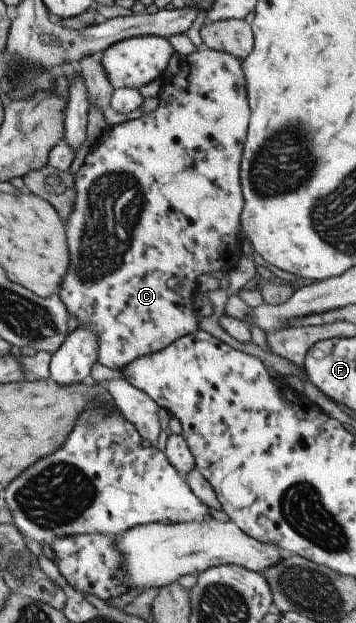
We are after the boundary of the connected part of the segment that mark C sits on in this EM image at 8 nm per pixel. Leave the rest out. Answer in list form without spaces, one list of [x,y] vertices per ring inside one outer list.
[[[200,48],[195,53],[189,54],[187,57],[182,57],[182,65],[181,70],[177,72],[175,75],[167,74],[163,79],[164,87],[161,91],[159,107],[155,108],[153,112],[149,112],[149,114],[144,114],[137,120],[129,120],[117,125],[113,125],[109,127],[102,138],[102,140],[97,144],[97,147],[94,148],[93,151],[90,152],[89,155],[85,158],[85,162],[83,162],[83,166],[77,170],[75,176],[75,187],[74,187],[74,206],[66,221],[64,222],[64,230],[66,235],[66,242],[68,247],[68,266],[63,276],[60,292],[58,296],[60,300],[63,302],[65,309],[69,315],[75,316],[77,319],[78,327],[82,327],[83,329],[88,329],[91,333],[96,335],[98,339],[98,354],[97,361],[101,363],[101,365],[105,367],[109,367],[110,369],[125,369],[131,362],[134,362],[137,358],[145,357],[151,354],[156,354],[161,350],[164,350],[167,346],[173,345],[173,342],[179,340],[179,338],[183,338],[187,334],[192,334],[198,330],[198,306],[197,306],[197,296],[199,294],[199,289],[197,285],[197,280],[204,274],[208,272],[225,272],[227,270],[232,270],[239,263],[242,255],[242,242],[243,238],[240,236],[242,233],[241,227],[241,214],[244,208],[244,197],[242,194],[241,184],[240,184],[240,163],[242,160],[242,153],[244,150],[244,145],[247,139],[248,134],[248,123],[250,122],[250,105],[248,100],[247,93],[247,80],[244,74],[244,69],[242,68],[242,61],[237,59],[235,56],[228,54],[224,51],[215,51],[208,48]]]

